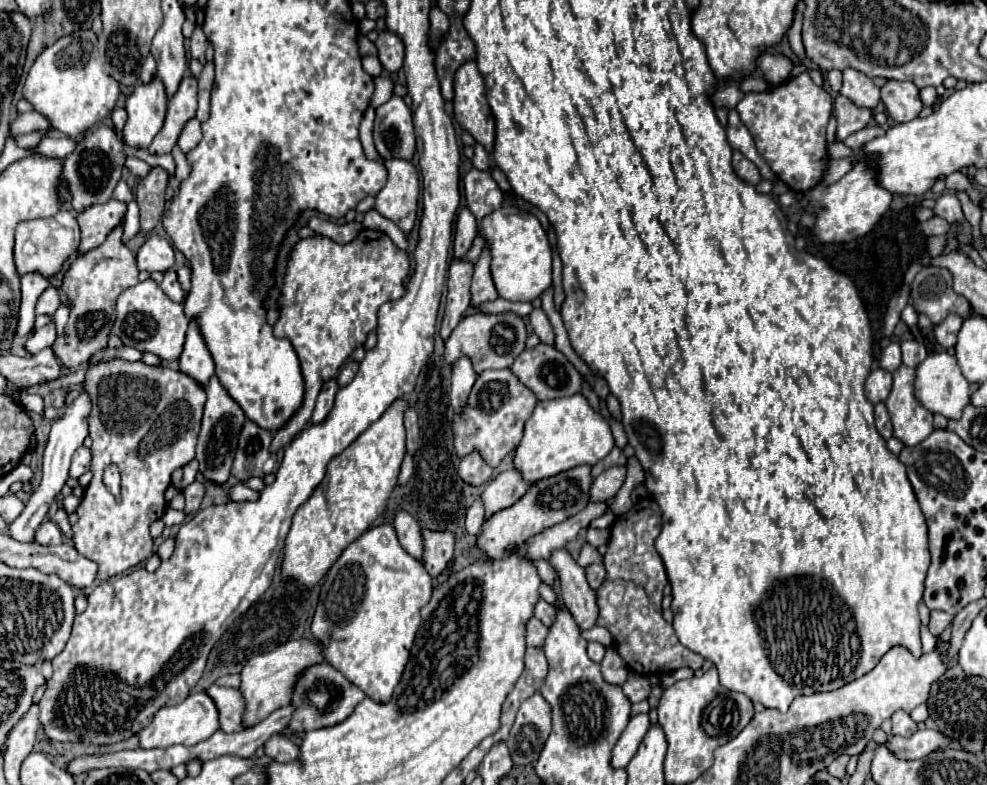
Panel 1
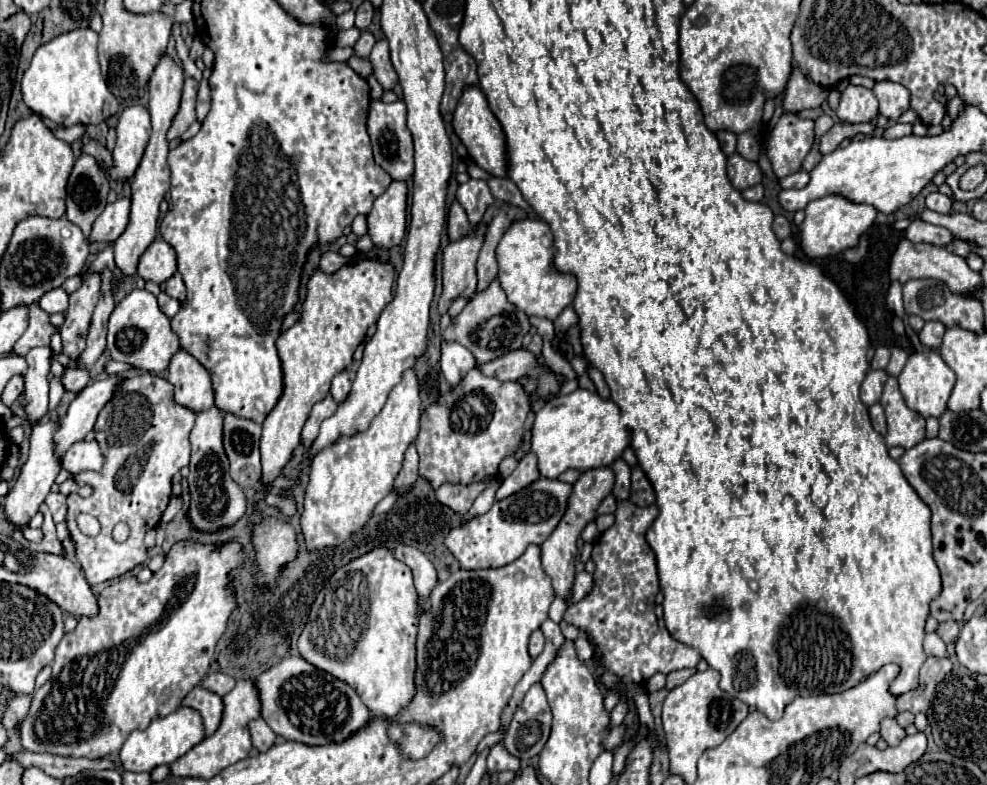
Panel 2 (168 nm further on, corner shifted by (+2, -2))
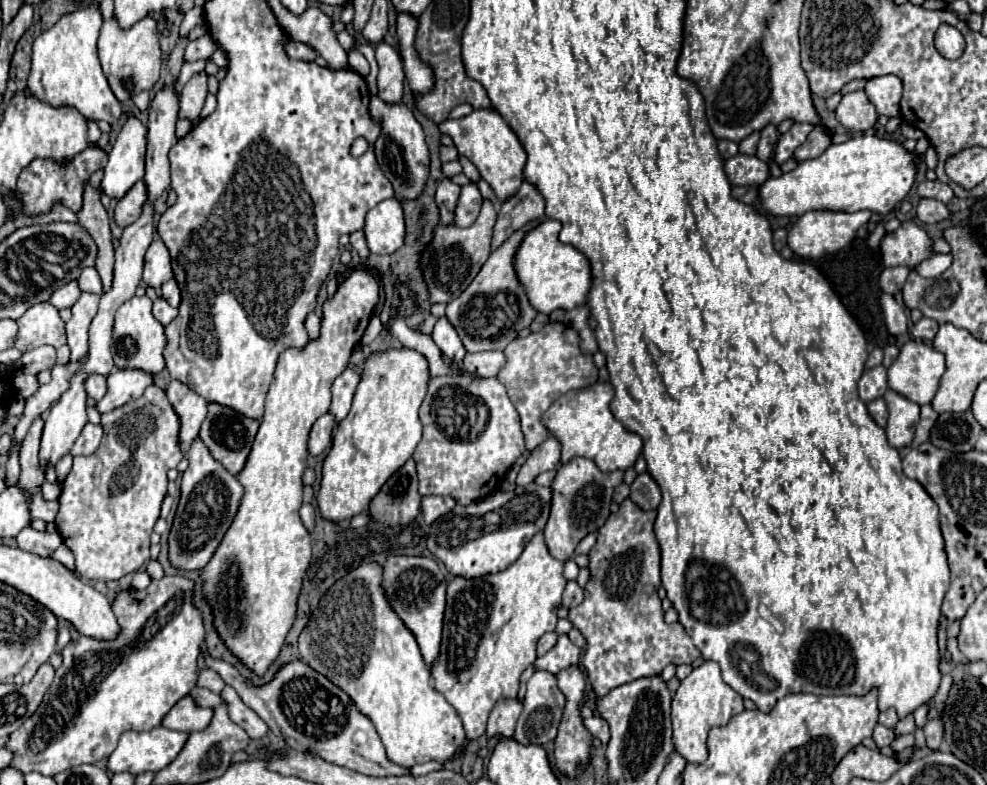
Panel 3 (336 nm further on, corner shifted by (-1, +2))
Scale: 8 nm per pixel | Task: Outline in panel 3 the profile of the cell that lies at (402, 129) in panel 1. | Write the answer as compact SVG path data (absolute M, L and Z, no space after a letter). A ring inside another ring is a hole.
M372 97L370 115L382 129L374 143L374 153L384 175L394 187L394 197L398 197L400 201L416 199L424 189L430 165L430 153L424 141L422 125L416 121L414 113L404 103L386 103L380 97Z

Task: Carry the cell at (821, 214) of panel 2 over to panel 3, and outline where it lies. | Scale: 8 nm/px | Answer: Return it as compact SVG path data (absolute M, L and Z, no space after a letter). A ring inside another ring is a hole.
M808 211L804 213L788 231L788 247L804 257L804 259L818 259L824 253L836 253L840 249L844 249L858 233L860 227L864 227L872 217L872 211L856 211L856 213L846 213L846 211Z

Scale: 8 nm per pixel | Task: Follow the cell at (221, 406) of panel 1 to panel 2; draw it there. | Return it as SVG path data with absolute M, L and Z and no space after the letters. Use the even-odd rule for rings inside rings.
M217 407L197 415L197 421L191 429L191 463L189 463L189 511L187 517L197 531L213 533L219 529L233 527L247 511L247 499L243 489L229 477L229 461L223 451L223 413Z

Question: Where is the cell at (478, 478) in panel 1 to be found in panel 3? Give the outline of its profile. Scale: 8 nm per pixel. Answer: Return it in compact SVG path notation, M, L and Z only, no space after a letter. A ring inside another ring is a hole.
M430 495L422 499L422 511L424 511L424 521L434 523L442 515L450 513L458 501L454 497L440 497L440 495Z

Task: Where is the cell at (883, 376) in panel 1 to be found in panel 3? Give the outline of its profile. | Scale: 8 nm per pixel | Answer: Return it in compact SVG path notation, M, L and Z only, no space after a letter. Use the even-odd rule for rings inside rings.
M882 365L864 371L864 375L858 381L858 393L864 403L882 397L886 389L888 389L888 371Z

